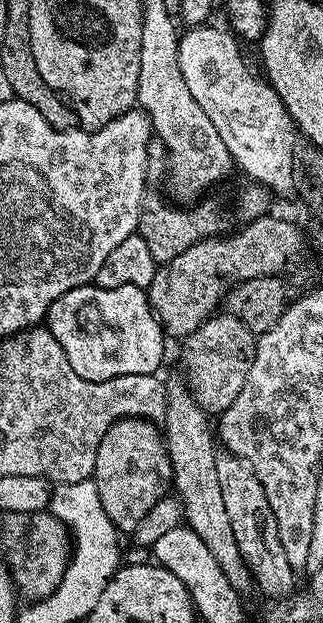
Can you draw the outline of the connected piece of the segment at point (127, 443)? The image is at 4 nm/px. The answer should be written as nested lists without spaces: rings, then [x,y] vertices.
[[[119,418],[102,436],[92,478],[106,516],[117,531],[135,531],[137,524],[169,493],[172,465],[161,427],[146,418]]]

